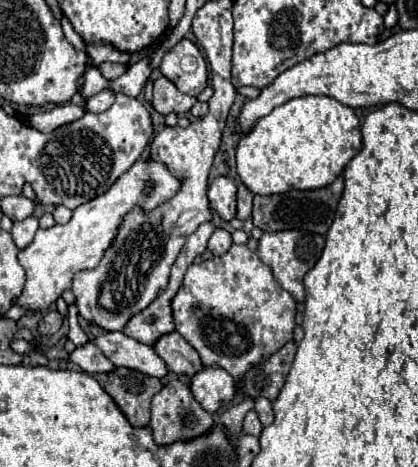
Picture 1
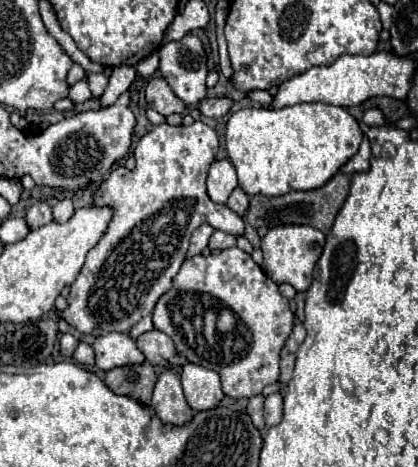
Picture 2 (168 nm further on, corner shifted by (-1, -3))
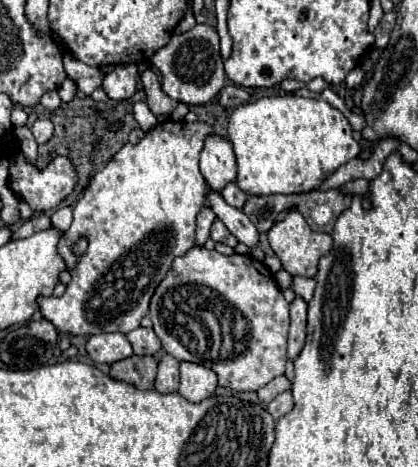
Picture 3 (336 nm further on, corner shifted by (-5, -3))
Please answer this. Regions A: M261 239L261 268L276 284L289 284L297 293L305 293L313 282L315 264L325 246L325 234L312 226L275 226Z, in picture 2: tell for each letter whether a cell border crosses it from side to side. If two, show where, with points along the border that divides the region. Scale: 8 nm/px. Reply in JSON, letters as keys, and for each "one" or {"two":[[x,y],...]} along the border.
{"A":"one"}

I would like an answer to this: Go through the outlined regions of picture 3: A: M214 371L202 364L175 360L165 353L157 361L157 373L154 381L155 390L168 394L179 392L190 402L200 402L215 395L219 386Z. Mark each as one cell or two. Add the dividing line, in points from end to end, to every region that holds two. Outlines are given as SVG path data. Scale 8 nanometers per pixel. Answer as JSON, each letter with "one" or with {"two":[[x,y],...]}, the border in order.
{"A":{"two":[[180,361],[178,367],[178,391]]}}

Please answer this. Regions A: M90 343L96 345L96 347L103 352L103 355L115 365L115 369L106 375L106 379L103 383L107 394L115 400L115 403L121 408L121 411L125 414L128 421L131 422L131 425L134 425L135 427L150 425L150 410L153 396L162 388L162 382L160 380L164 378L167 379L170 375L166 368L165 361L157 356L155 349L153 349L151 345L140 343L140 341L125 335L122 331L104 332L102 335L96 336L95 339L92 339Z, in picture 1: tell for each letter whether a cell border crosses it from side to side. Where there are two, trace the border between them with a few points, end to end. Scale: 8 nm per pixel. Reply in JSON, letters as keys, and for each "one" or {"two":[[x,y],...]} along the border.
{"A":{"two":[[115,367],[124,366],[136,369],[159,380]]}}

